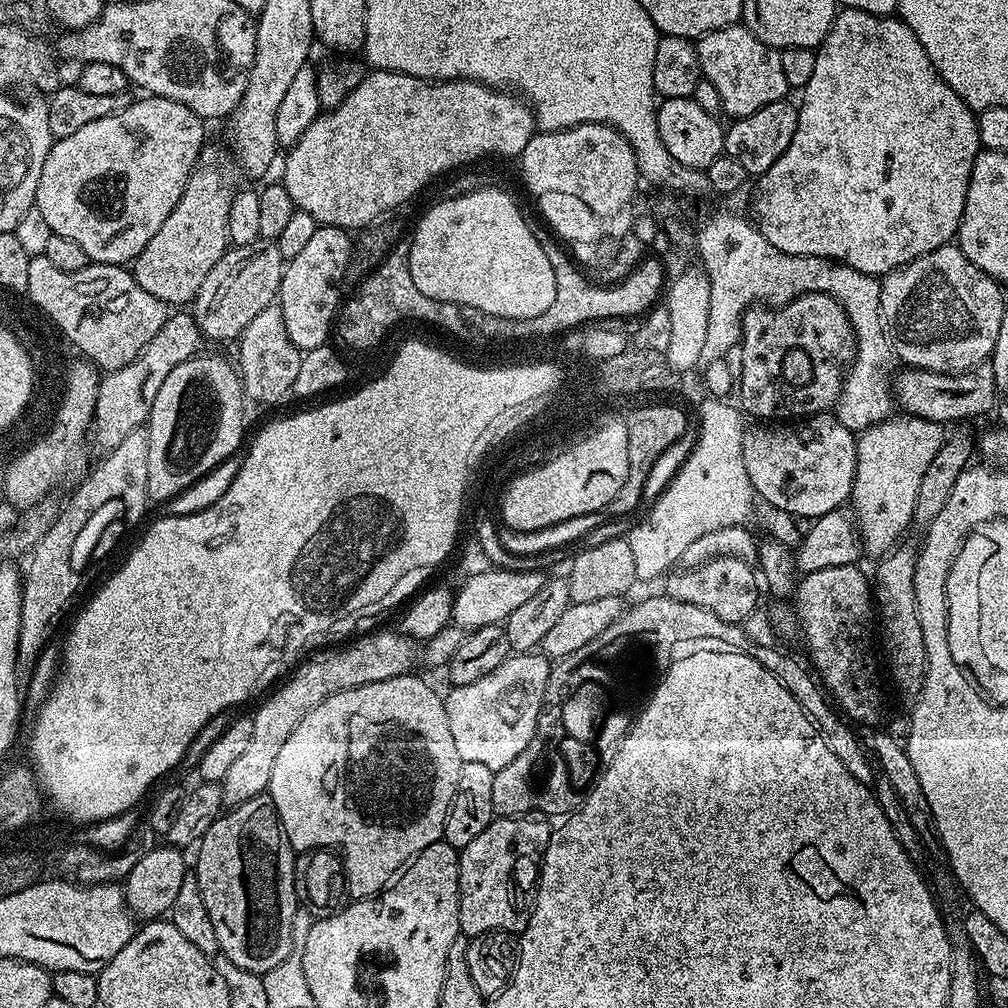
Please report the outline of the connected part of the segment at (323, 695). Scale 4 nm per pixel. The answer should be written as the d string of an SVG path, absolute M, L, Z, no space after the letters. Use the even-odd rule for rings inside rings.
M393 630L368 632L349 644L336 642L313 651L299 661L295 665L296 673L273 696L266 697L257 712L251 713L254 734L250 737L248 748L232 763L222 781L225 805L235 806L267 793L270 770L274 770L274 762L278 762L282 745L290 734L294 734L294 726L298 726L298 722L302 722L302 718L306 718L314 706L326 702L326 698L342 690L382 682L395 676L407 676L413 671L412 663L415 660L418 660L417 641L399 630Z

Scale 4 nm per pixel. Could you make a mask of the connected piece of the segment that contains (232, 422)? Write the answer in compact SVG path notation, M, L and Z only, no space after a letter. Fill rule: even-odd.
M197 354L192 359L174 366L166 374L166 382L157 390L154 406L148 415L146 431L148 433L148 453L146 454L146 482L148 499L168 500L179 494L183 488L200 480L211 468L216 468L227 456L236 452L240 439L244 436L244 386L240 383L237 365L220 356Z

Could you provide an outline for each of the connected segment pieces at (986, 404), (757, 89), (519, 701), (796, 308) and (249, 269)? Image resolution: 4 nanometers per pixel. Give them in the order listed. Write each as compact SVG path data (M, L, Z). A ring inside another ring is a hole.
M985 362L973 368L971 372L927 372L911 366L903 370L905 372L898 373L897 371L894 376L894 400L899 407L900 404L904 407L901 409L907 415L917 416L941 426L952 426L957 422L975 421L975 416L984 416L997 407L995 374L992 372L991 363Z
M743 23L707 32L695 41L695 46L701 77L714 82L725 117L749 116L754 110L762 110L762 106L770 106L770 102L778 102L789 95L779 51L766 46L766 42L759 40Z
M535 651L512 654L494 670L490 670L486 678L478 678L478 682L469 684L457 684L449 696L443 697L446 722L450 722L450 735L454 738L454 747L457 748L461 761L490 766L490 770L496 773L500 768L510 766L510 762L514 762L514 758L518 758L518 754L530 746L544 706L549 669L549 657L543 654Z
M808 292L779 306L781 308L749 307L741 322L738 404L749 417L757 416L760 422L792 422L797 418L815 416L817 412L828 412L835 405L842 389L840 371L843 368L845 371L857 351L857 335L852 330L852 323L844 312L844 306L832 296Z
M255 240L241 248L232 246L223 258L206 274L204 287L198 290L194 301L196 324L209 341L235 341L250 326L256 315L262 314L280 295L280 283L286 261L271 240Z

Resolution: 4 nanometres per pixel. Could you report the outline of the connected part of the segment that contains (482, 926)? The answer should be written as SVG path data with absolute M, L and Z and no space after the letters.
M494 818L470 846L459 849L460 854L460 909L458 910L458 922L463 935L471 938L481 936L487 932L498 932L498 925L508 924L508 871L512 865L512 828L517 821L512 818Z

